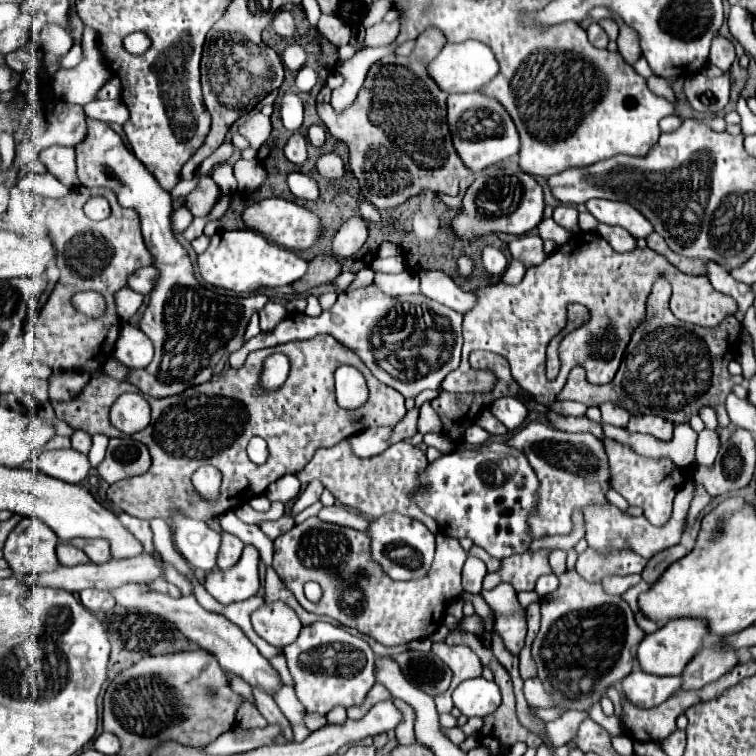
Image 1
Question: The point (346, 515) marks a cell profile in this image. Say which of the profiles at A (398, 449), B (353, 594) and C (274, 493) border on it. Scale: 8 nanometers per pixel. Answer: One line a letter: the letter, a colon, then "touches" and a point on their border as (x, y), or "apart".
A: touches (354, 510)
B: touches (340, 524)
C: apart

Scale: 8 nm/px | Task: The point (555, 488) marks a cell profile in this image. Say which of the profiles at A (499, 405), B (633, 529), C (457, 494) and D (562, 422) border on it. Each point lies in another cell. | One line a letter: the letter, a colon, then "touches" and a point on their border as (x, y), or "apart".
A: touches (520, 426)
B: touches (595, 505)
C: touches (537, 487)
D: touches (560, 428)

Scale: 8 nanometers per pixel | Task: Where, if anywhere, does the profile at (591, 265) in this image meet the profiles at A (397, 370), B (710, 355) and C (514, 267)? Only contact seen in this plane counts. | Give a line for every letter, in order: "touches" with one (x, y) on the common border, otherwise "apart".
A: touches (460, 352)
B: touches (643, 321)
C: touches (515, 283)

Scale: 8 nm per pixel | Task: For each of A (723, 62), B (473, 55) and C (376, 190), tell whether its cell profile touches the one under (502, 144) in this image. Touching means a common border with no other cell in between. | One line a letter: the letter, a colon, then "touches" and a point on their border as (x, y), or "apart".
A: apart
B: touches (464, 92)
C: touches (452, 138)

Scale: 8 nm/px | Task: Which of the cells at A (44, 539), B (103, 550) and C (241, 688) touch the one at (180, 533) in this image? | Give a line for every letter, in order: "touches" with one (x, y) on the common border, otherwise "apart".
A: apart
B: apart
C: apart

